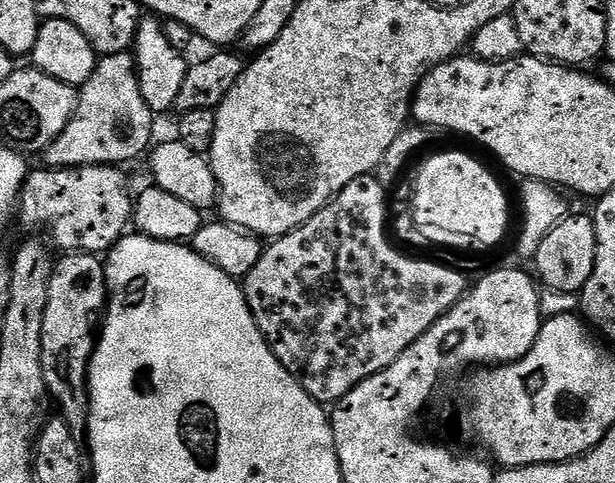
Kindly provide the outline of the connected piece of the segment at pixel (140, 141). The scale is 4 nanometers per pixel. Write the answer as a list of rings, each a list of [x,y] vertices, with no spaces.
[[[131,52],[101,56],[96,63],[94,75],[85,85],[79,86],[76,113],[66,123],[66,127],[56,139],[50,142],[46,150],[47,164],[54,169],[77,169],[83,165],[123,166],[123,161],[132,161],[139,153],[147,154],[152,141],[151,107],[142,99],[142,87],[136,74],[136,58]]]

